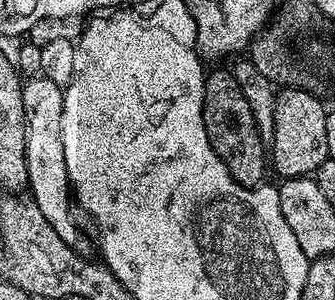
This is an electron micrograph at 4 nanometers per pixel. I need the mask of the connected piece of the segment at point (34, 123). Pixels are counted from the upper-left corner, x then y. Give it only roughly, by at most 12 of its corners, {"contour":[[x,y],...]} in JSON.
{"contour":[[43,74],[23,81],[30,199],[75,252],[62,150],[64,90]]}

